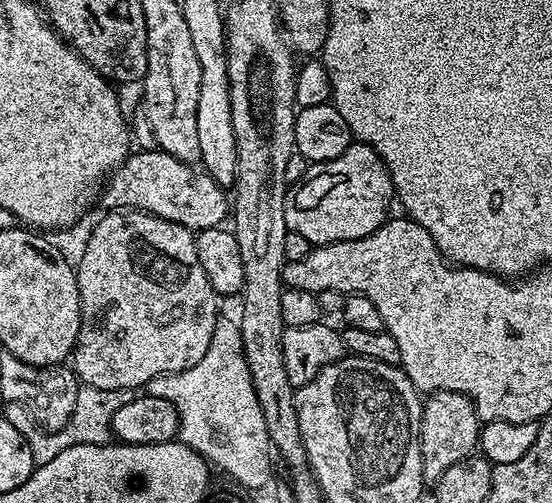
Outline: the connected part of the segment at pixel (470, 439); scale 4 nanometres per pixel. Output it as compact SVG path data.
M448 390L434 391L428 395L423 402L419 429L424 483L438 482L446 469L470 457L478 447L480 429L481 419L471 398L465 397L463 393L451 393Z

